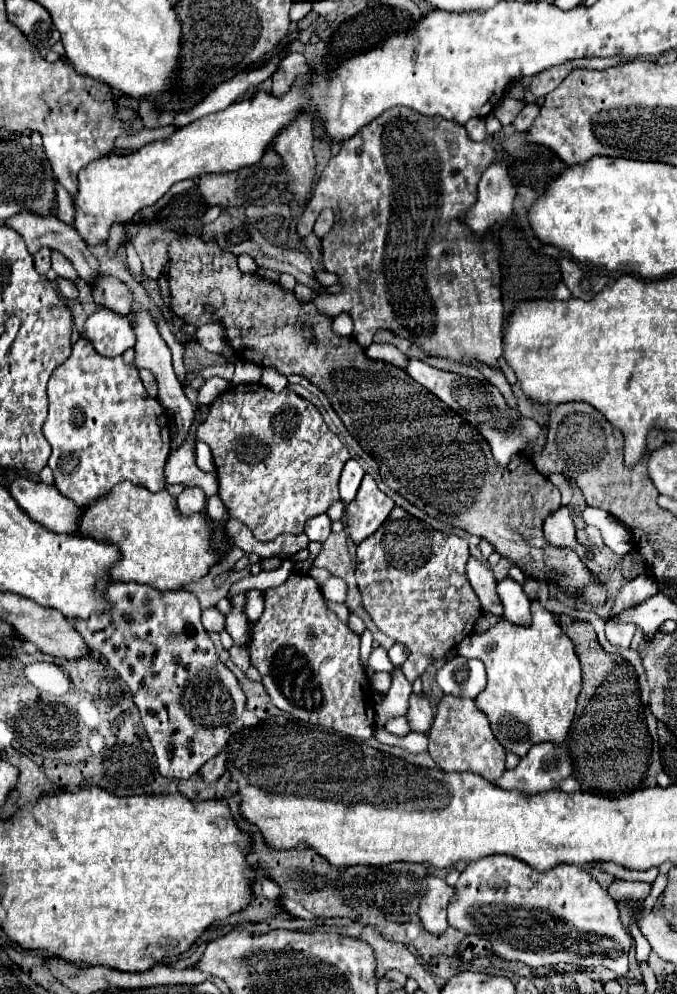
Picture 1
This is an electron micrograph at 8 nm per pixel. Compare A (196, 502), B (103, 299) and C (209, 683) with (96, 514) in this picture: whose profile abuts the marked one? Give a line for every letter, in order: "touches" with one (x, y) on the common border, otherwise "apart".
A: touches (183, 513)
B: apart
C: touches (146, 584)

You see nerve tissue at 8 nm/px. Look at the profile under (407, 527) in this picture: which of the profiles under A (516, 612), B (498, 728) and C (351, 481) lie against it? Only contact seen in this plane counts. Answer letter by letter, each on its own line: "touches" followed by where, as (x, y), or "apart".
A: apart
B: touches (463, 639)
C: apart

